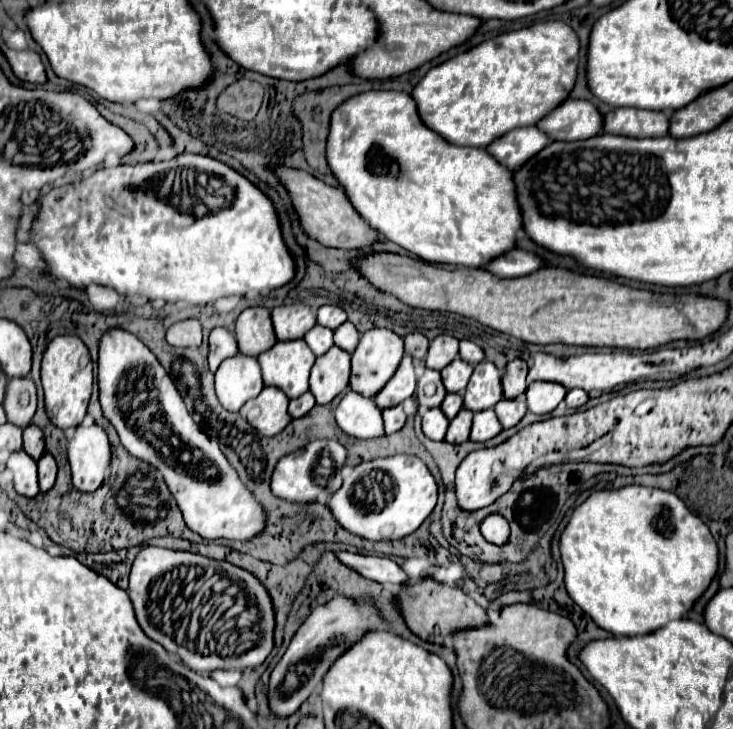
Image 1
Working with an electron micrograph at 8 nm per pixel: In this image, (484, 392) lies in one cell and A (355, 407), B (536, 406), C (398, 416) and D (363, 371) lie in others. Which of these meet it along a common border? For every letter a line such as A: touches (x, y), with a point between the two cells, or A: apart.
A: apart
B: apart
C: apart
D: apart

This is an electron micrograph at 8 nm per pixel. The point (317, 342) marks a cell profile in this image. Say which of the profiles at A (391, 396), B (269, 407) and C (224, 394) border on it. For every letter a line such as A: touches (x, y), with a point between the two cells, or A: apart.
A: apart
B: apart
C: apart

